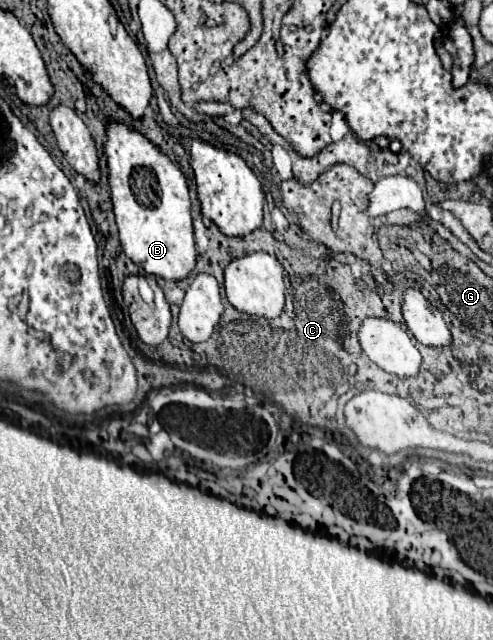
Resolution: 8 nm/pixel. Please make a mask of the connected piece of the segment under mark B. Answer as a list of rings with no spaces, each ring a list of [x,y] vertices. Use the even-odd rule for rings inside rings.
[[[116,120],[108,122],[104,154],[108,162],[110,198],[124,254],[148,274],[166,280],[186,278],[196,264],[196,246],[188,184],[182,170],[144,134]]]

